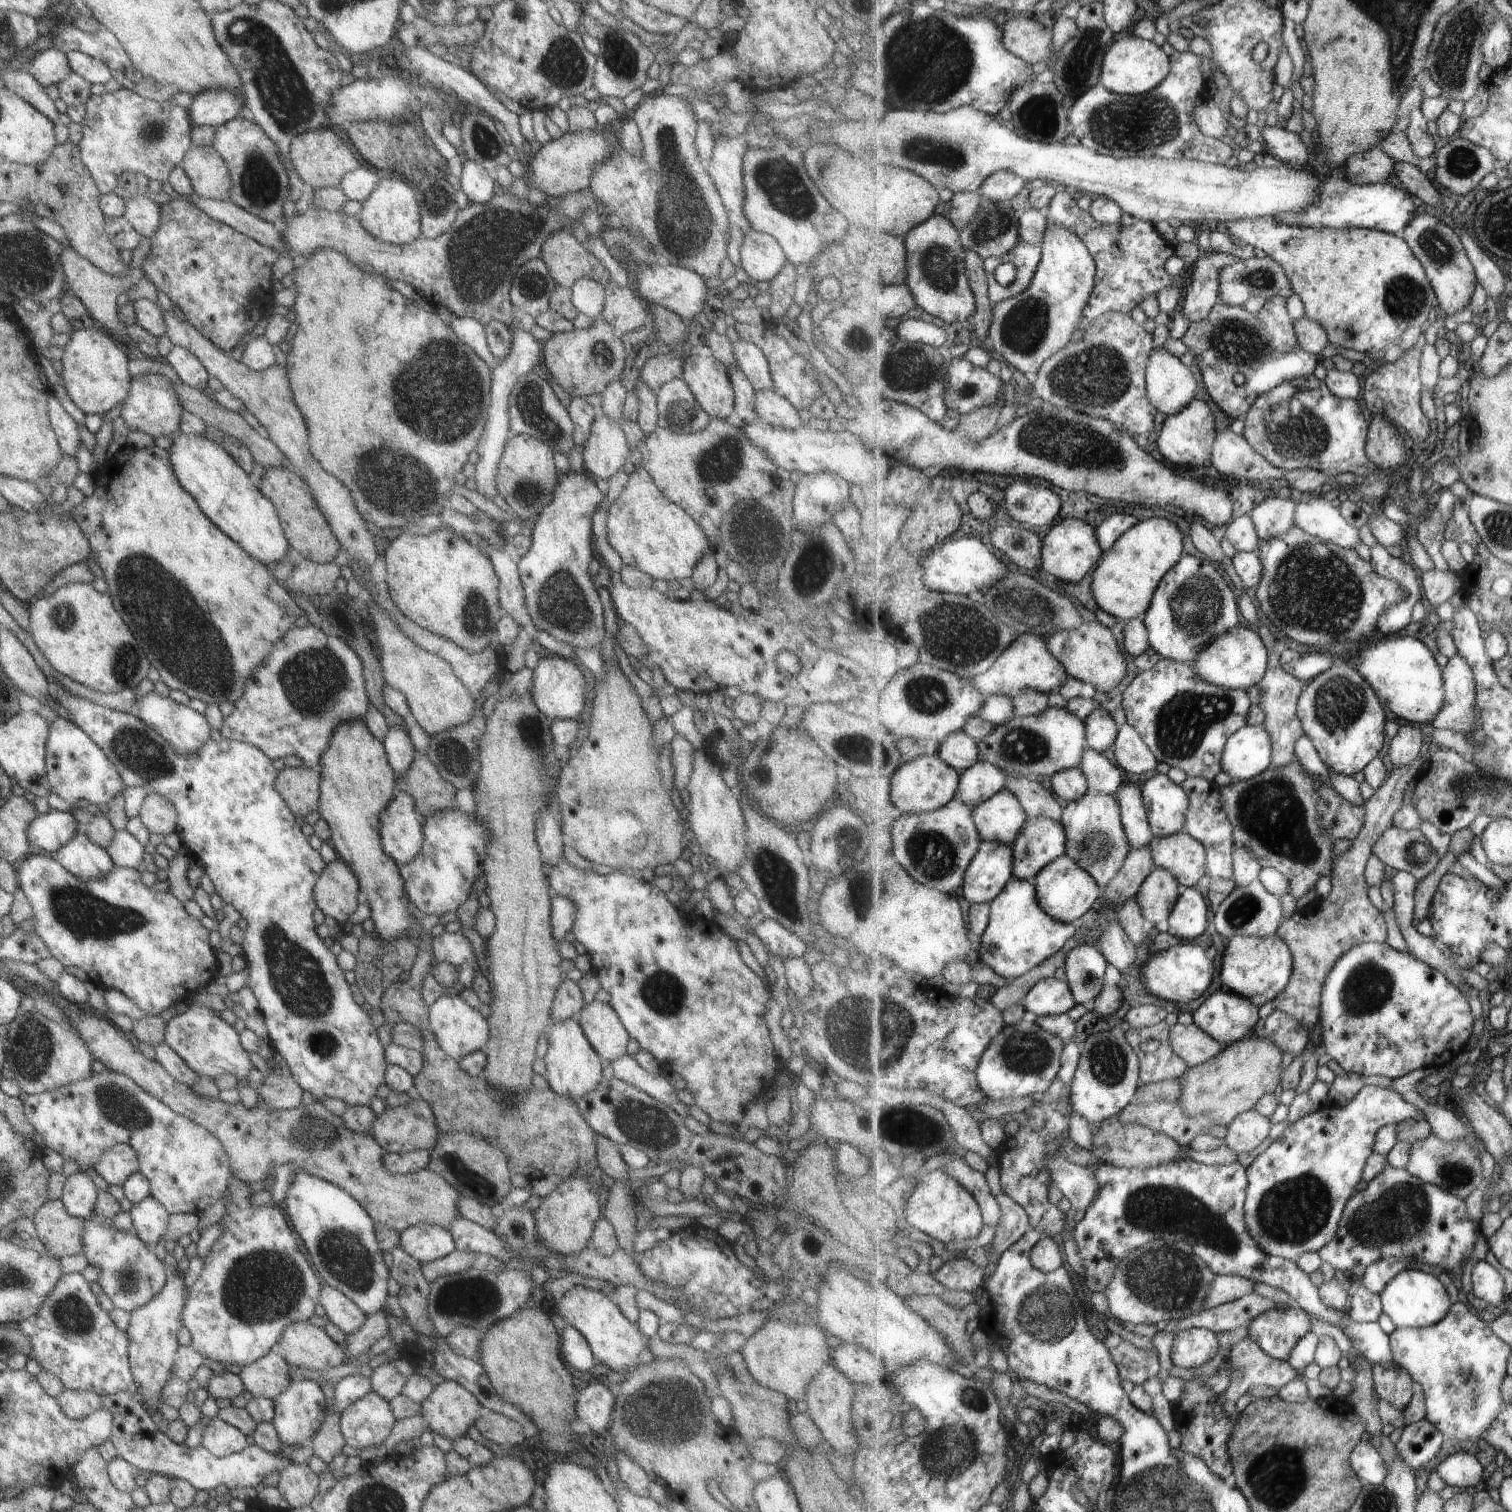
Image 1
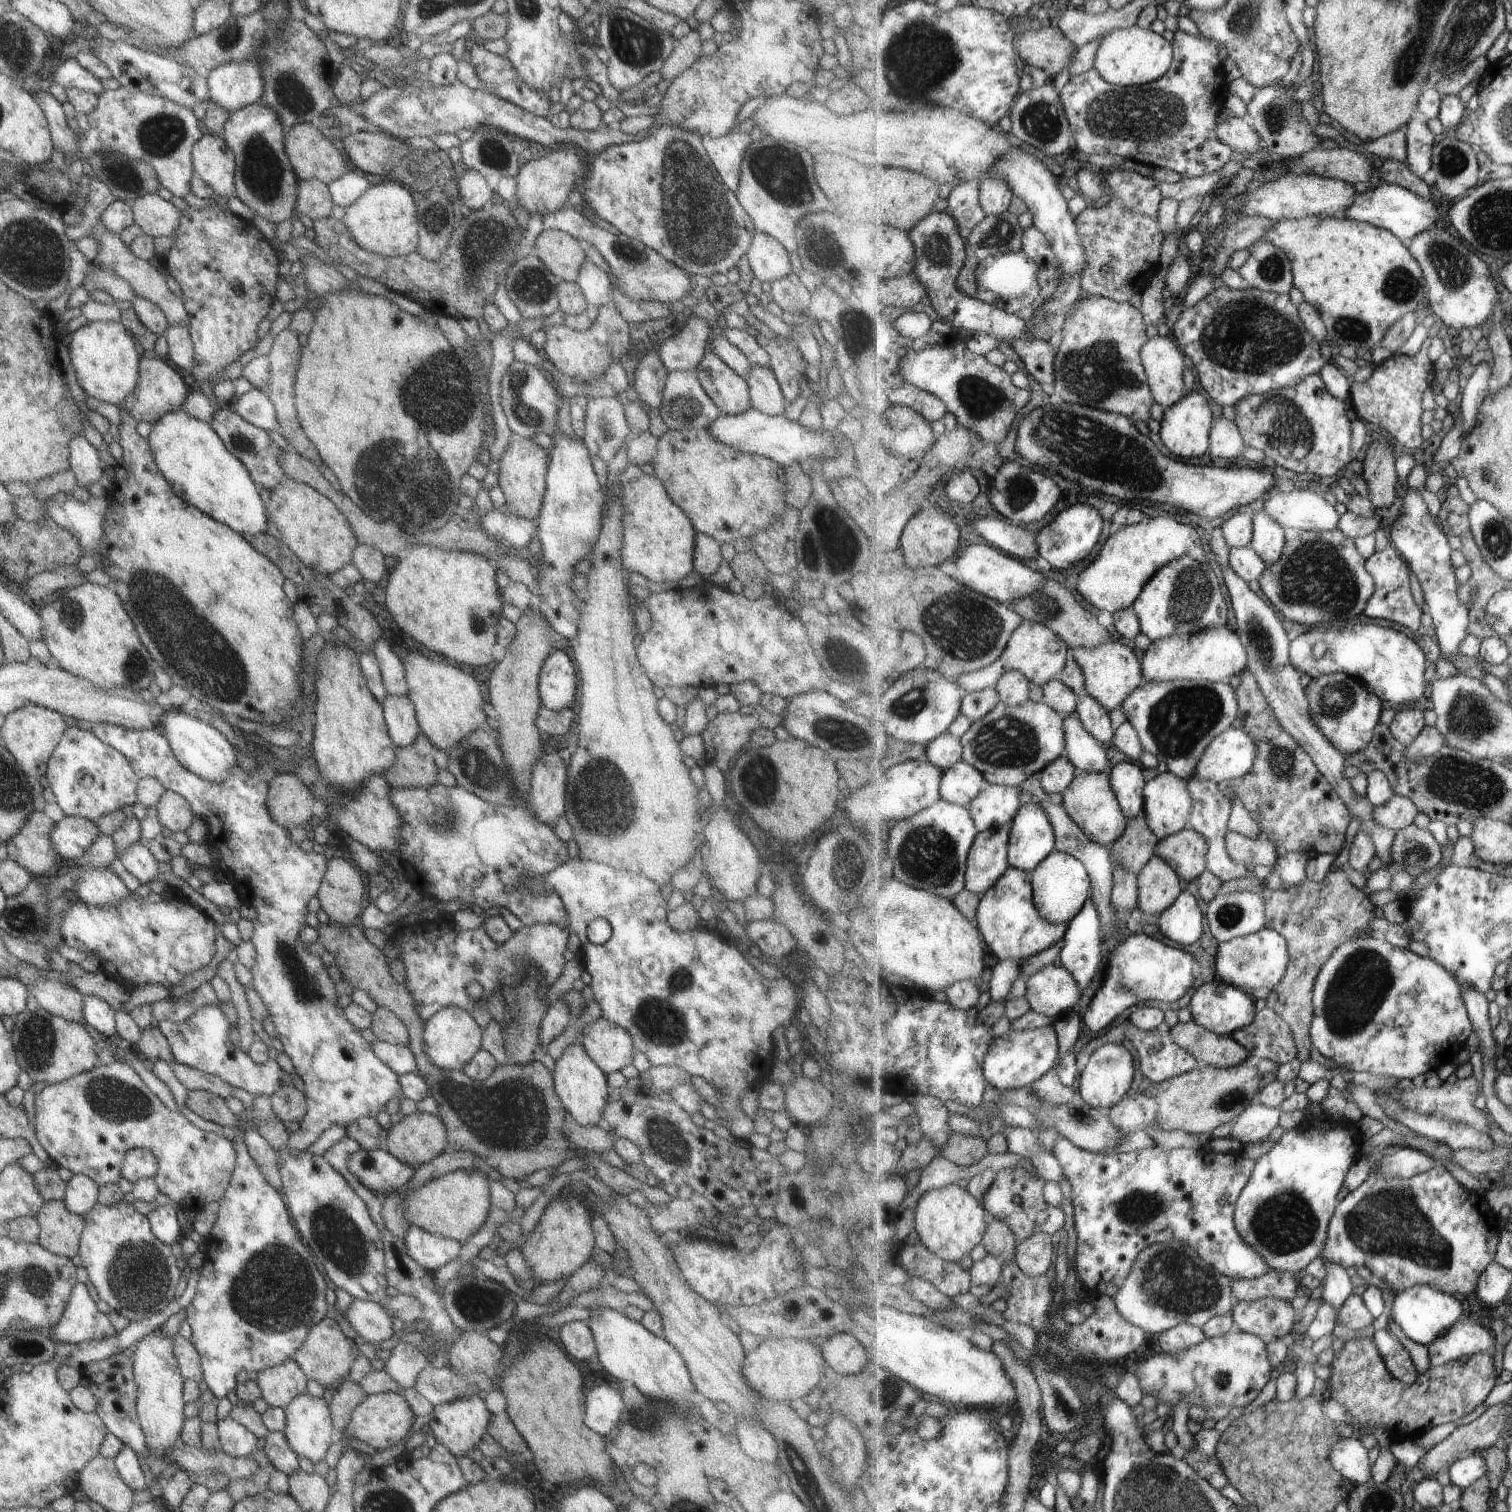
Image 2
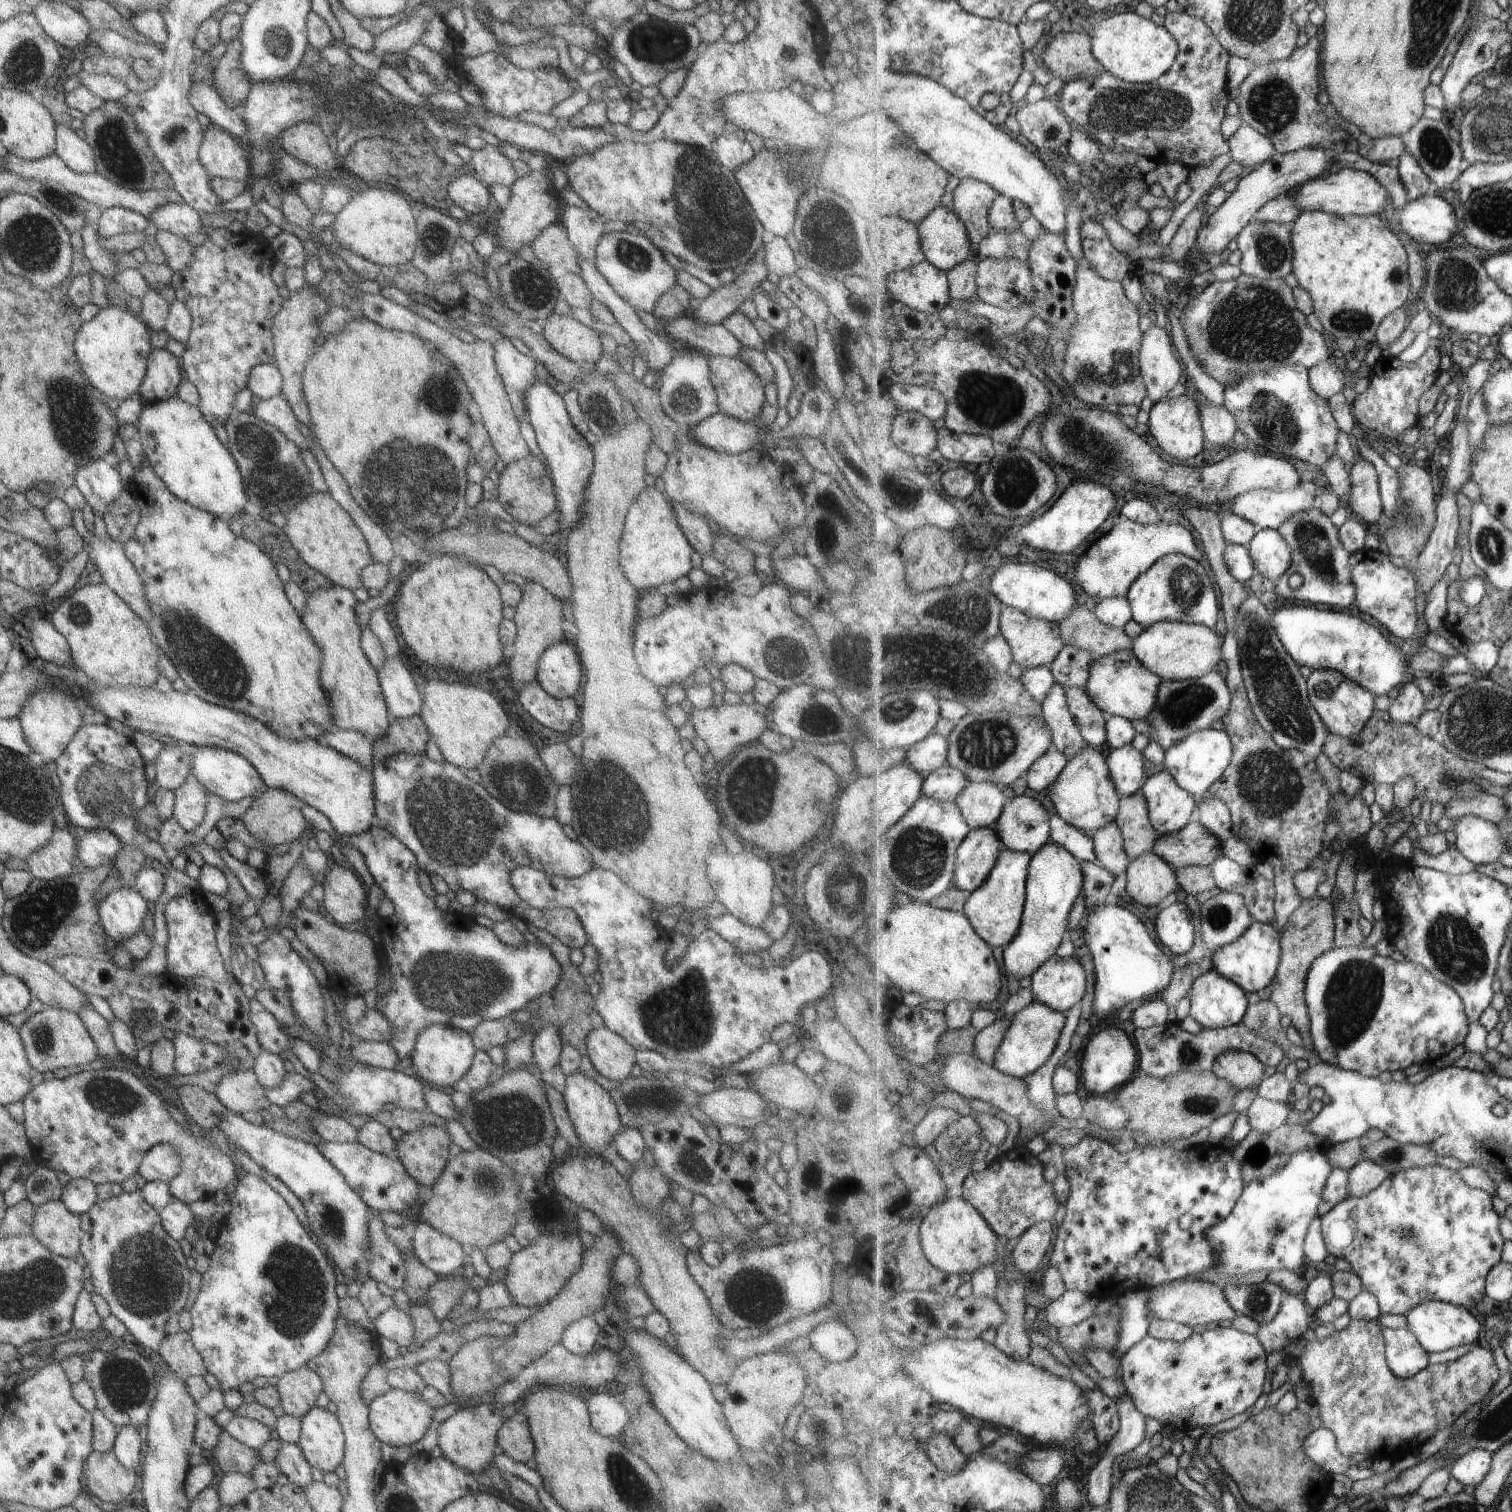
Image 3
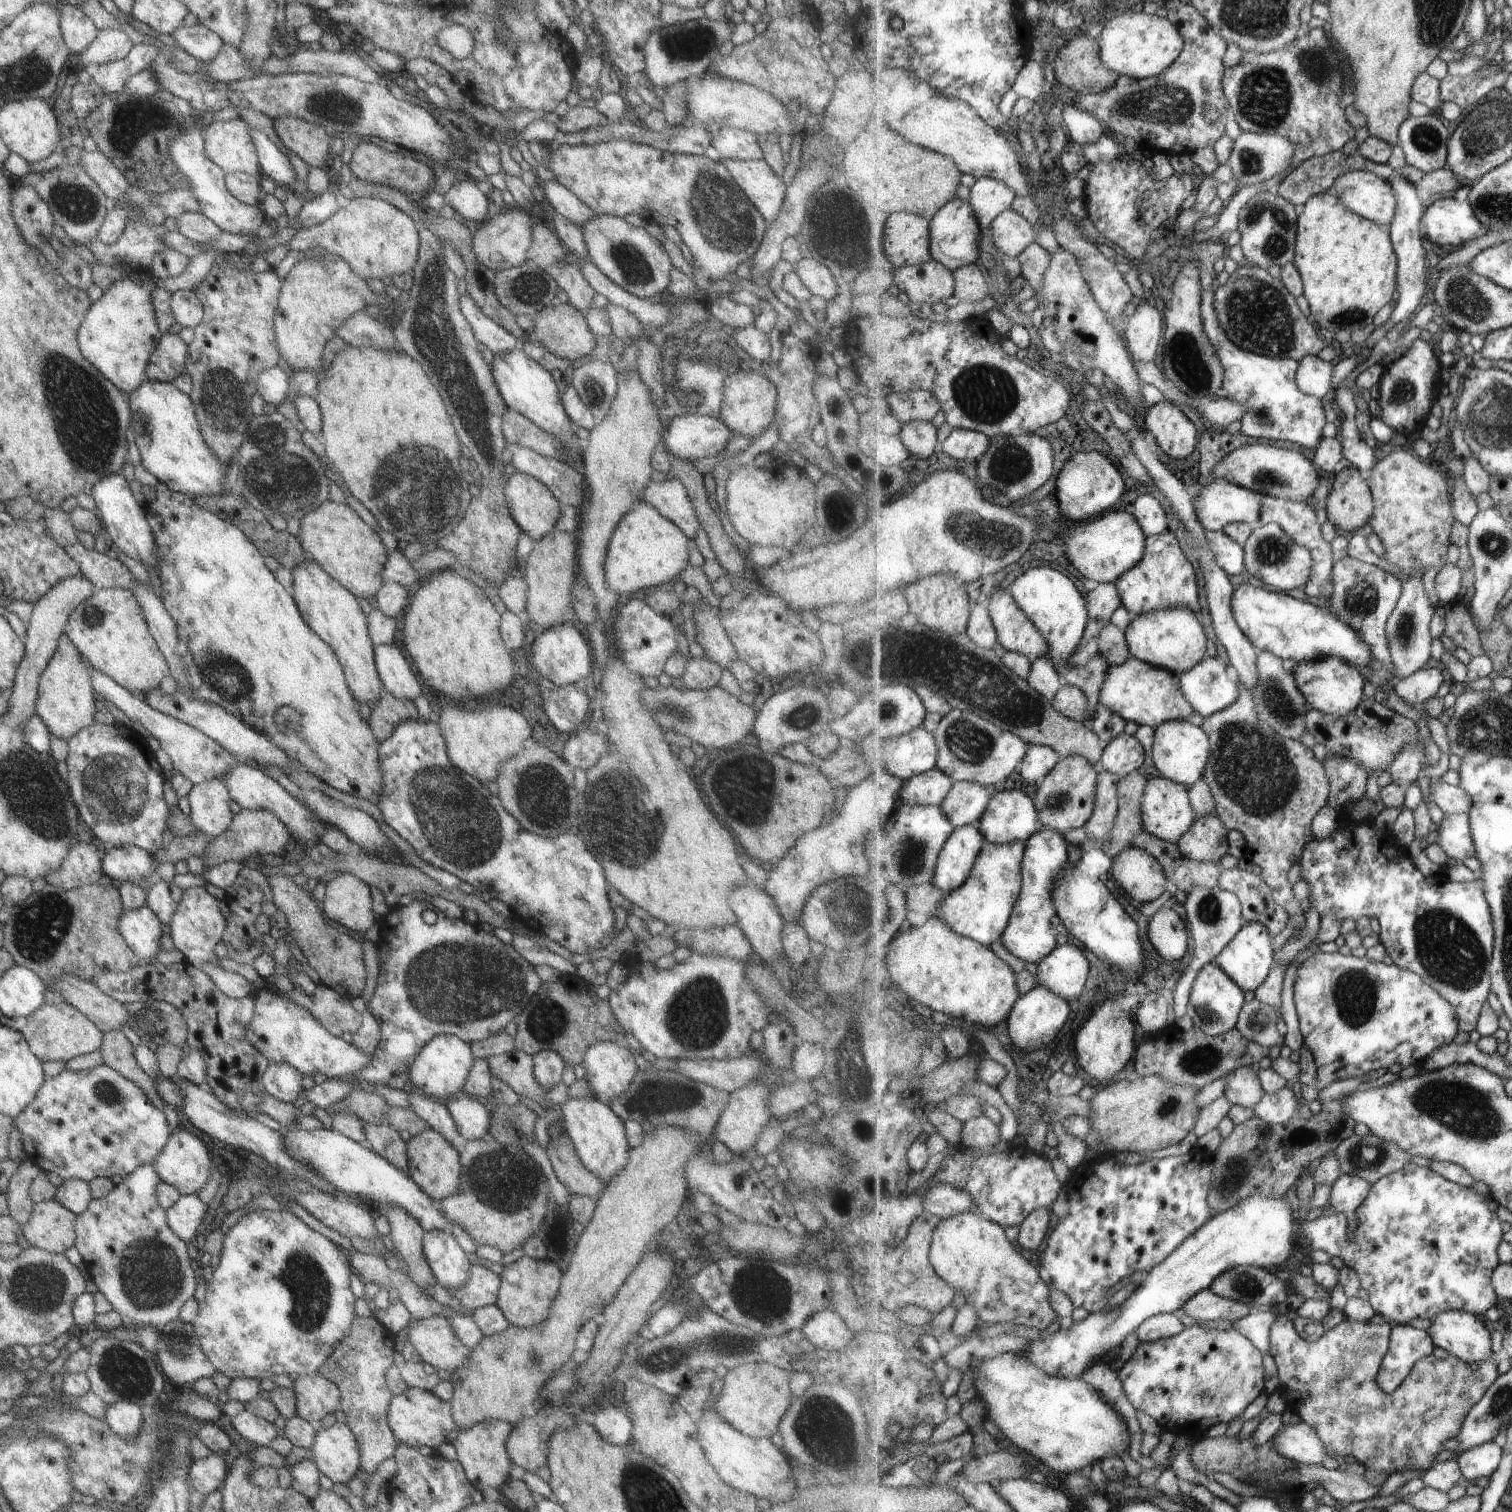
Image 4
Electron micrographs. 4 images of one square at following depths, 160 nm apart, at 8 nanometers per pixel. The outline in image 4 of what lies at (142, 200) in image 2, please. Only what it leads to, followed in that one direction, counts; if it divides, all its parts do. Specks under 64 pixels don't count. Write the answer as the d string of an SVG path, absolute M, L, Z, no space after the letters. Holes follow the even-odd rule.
M199 211L184 212L173 217L177 222L177 231L181 236L194 243L205 244L217 240L222 230Z

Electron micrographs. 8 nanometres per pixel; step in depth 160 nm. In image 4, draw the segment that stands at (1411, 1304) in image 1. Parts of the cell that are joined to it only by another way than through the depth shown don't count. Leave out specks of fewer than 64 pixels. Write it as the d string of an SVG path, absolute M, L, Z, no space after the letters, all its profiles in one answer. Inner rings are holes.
M1449 1310L1439 1314L1437 1318L1431 1320L1431 1326L1427 1332L1433 1336L1436 1348L1443 1348L1464 1362L1485 1362L1485 1360L1491 1360L1496 1353L1491 1342L1491 1332L1485 1326L1483 1318L1463 1310Z

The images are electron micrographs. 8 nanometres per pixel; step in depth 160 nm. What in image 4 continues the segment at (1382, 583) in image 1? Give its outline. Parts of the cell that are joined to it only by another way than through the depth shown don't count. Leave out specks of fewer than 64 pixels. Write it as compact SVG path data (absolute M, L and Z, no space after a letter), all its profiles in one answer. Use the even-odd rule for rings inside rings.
M1269 495L1260 496L1261 516L1259 525L1269 523L1277 523L1283 530L1286 530L1301 546L1306 546L1314 558L1314 573L1308 584L1304 586L1304 592L1308 596L1320 597L1324 596L1326 600L1330 600L1334 591L1332 574L1334 569L1334 556L1332 544L1324 537L1322 526L1317 520L1315 509L1307 506L1304 501L1286 501Z

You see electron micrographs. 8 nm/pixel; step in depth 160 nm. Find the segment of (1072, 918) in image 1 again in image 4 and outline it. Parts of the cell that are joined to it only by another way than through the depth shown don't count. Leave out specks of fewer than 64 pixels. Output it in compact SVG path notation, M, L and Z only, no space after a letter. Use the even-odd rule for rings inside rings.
M1047 826L1026 840L1022 862L1022 891L1009 926L1000 940L1011 954L1024 962L1041 962L1057 946L1057 932L1051 927L1051 918L1058 916L1052 903L1052 890L1062 870L1069 864L1069 845L1063 833Z

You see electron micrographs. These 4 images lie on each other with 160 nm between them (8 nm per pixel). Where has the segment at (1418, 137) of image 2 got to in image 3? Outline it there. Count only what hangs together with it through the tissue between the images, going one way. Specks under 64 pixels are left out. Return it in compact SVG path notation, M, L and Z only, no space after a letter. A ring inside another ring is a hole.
M1406 148L1405 154L1399 159L1398 168L1401 174L1401 182L1407 188L1408 202L1413 202L1413 200L1435 191L1434 183L1425 173L1423 166L1419 164L1419 160L1416 160L1415 156L1409 152L1409 148Z

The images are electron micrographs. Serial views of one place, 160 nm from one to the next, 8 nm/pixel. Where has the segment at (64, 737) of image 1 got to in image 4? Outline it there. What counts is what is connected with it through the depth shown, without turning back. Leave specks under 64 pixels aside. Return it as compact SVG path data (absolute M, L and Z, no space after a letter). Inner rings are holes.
M126 721L114 725L93 722L73 734L68 739L68 746L65 758L68 775L66 786L78 820L101 843L113 847L130 845L153 855L161 848L161 834L168 826L169 807L163 800L163 773L144 739L133 732Z

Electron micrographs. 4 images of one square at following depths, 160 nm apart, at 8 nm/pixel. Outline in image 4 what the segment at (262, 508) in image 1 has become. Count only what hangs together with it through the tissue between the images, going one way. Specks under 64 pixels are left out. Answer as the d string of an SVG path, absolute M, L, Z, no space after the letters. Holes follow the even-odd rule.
M145 379L128 394L129 422L131 438L140 454L140 465L159 483L162 483L173 493L190 493L191 497L198 495L215 495L228 492L222 490L221 483L227 471L227 465L209 450L203 442L195 418L191 399L183 391L177 390L171 383Z

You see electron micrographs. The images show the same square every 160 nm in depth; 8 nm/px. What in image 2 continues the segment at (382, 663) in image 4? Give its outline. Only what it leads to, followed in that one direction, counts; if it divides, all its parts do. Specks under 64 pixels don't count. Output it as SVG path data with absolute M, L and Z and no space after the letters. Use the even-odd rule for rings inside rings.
M386 694L381 702L385 731L394 748L407 750L419 734L413 706L407 696Z

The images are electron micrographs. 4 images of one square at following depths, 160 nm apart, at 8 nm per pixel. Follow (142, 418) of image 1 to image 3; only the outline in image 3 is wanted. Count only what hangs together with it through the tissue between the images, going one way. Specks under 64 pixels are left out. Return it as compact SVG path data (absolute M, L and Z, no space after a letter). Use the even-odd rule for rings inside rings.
M165 347L153 349L147 356L145 373L136 391L141 404L153 404L167 398L175 398L182 378L179 359Z

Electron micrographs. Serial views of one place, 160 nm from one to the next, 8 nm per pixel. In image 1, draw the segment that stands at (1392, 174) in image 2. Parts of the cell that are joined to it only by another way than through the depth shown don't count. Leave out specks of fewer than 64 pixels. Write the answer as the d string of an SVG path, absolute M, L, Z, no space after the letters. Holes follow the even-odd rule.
M1397 161L1395 175L1405 190L1414 195L1416 200L1432 207L1442 204L1441 196L1437 192L1438 186L1429 180L1429 176L1420 167Z

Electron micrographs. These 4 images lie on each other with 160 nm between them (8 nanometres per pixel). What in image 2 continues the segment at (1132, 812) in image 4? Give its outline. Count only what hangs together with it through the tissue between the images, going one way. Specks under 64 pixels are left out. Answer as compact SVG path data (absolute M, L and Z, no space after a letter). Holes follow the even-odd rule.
M1139 814L1137 818L1129 820L1125 836L1110 848L1114 864L1131 868L1139 875L1156 855L1159 842L1160 839L1149 828L1145 815Z

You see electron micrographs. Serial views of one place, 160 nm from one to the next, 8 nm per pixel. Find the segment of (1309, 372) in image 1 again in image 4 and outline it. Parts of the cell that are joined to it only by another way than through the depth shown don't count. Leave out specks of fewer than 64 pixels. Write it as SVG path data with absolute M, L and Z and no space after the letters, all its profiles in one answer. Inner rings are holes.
M1247 262L1241 264L1237 272L1230 275L1227 282L1223 286L1218 286L1215 292L1215 312L1217 312L1219 324L1237 346L1241 346L1243 350L1255 352L1255 354L1301 362L1306 356L1321 354L1327 342L1320 335L1318 327L1315 328L1307 320L1307 316L1301 312L1301 308L1297 306L1296 302L1295 296L1289 292L1281 276L1273 278L1264 268Z

